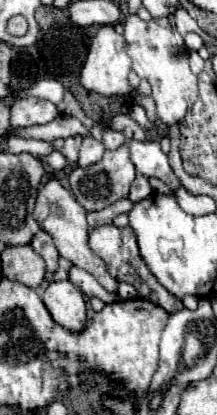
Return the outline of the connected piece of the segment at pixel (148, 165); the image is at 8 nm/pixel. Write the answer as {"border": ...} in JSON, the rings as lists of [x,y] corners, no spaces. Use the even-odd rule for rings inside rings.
{"border":[[[130,140],[128,148],[130,148],[130,156],[132,156],[132,162],[134,162],[138,174],[144,174],[148,178],[150,176],[160,178],[162,182],[168,184],[170,190],[180,188],[180,182],[174,176],[170,164],[168,164],[168,158],[160,150],[158,142],[152,142],[152,140],[146,140],[146,142]]]}

